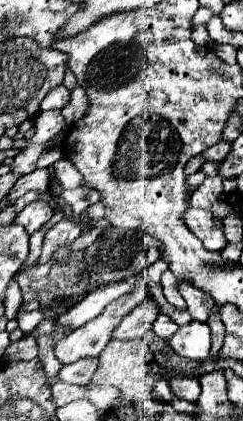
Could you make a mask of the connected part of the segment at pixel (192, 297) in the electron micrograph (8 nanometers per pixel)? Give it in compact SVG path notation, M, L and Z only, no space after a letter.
M179 284L179 292L187 302L187 312L193 320L207 322L209 310L213 308L213 300L205 296L205 292L197 292L197 288L189 288L189 284Z

